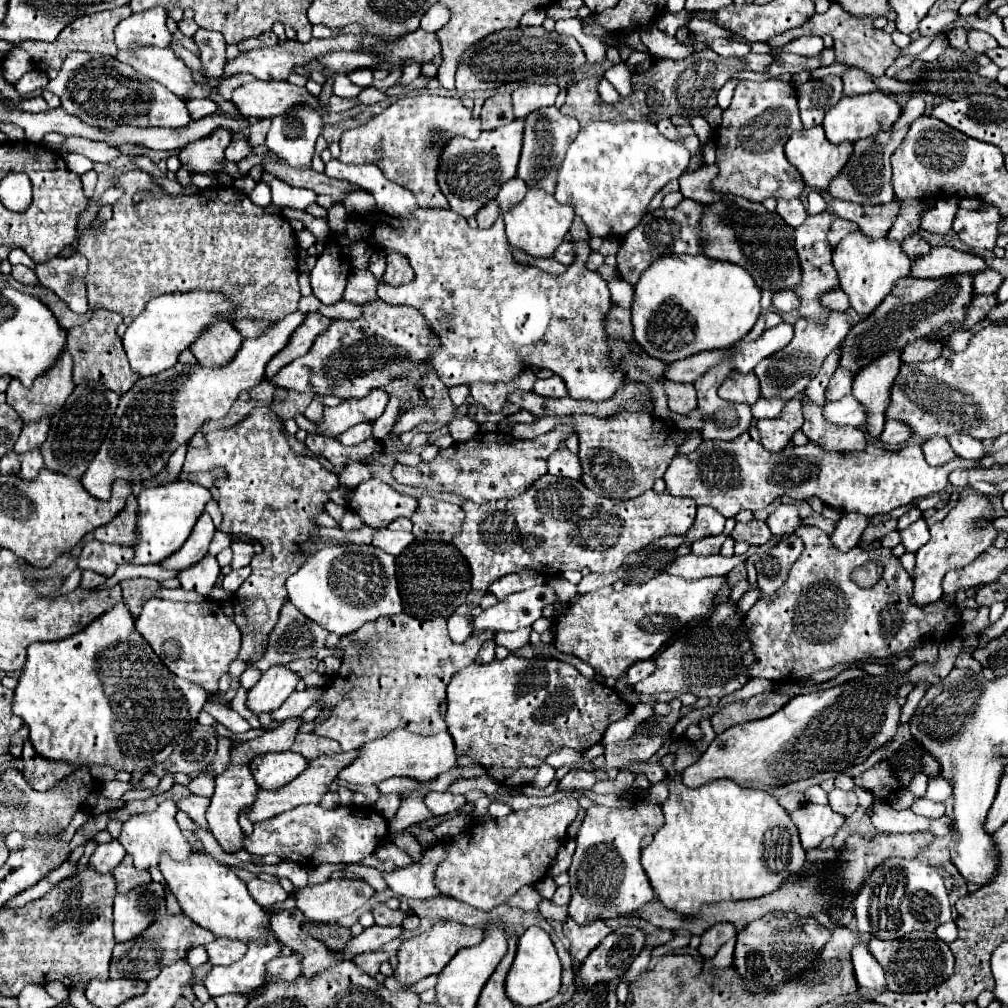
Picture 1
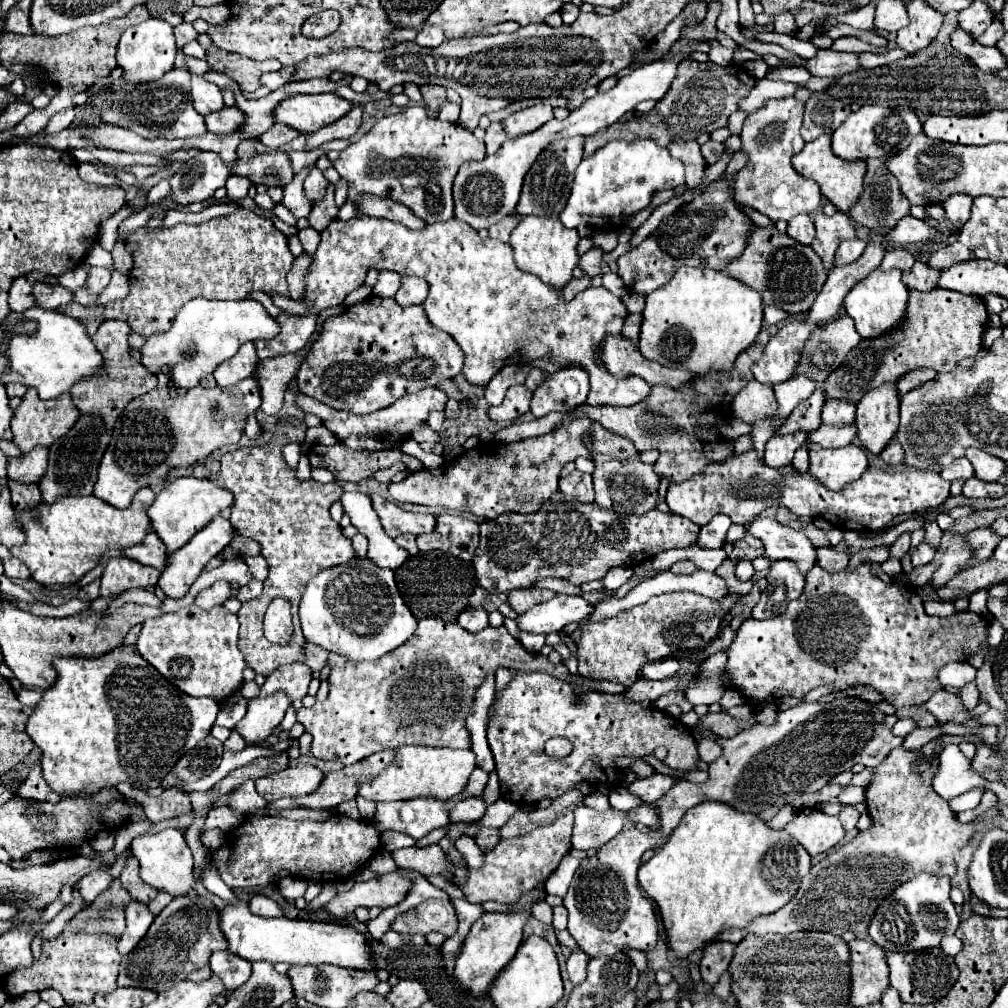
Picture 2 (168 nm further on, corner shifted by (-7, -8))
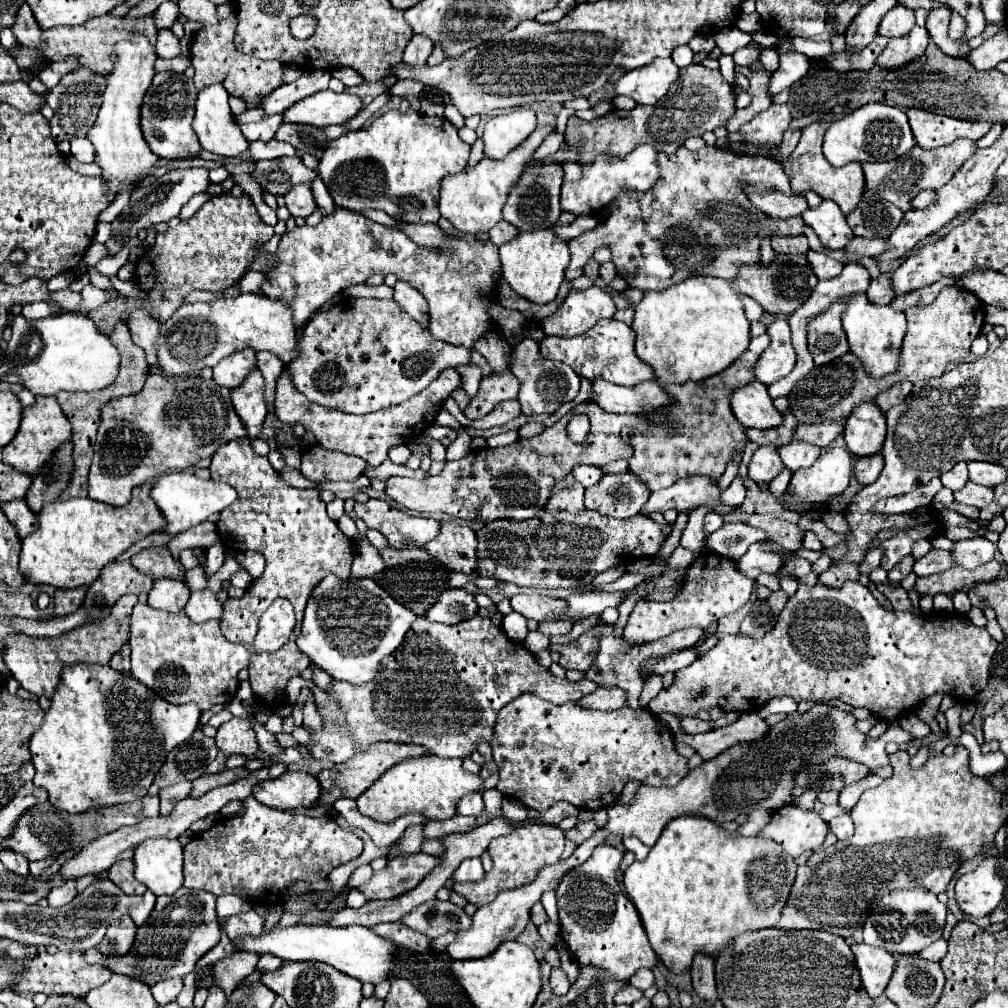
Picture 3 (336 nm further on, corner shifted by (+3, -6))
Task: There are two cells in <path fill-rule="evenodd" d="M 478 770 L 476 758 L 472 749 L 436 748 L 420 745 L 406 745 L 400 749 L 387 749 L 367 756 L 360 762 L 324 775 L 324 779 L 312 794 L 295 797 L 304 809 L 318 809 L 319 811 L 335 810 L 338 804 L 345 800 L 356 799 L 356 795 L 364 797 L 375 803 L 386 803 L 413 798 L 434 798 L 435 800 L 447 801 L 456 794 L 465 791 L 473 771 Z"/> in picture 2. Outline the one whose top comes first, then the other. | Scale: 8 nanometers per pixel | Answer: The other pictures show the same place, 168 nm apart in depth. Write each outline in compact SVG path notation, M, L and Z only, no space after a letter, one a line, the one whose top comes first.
M406 745L397 749L394 761L373 782L359 785L359 795L375 803L431 797L447 801L465 791L465 786L475 770L478 767L472 749Z
M387 749L367 756L360 762L324 775L324 779L312 794L295 797L304 809L335 810L345 800L356 799L359 785L373 782L392 761L397 749Z

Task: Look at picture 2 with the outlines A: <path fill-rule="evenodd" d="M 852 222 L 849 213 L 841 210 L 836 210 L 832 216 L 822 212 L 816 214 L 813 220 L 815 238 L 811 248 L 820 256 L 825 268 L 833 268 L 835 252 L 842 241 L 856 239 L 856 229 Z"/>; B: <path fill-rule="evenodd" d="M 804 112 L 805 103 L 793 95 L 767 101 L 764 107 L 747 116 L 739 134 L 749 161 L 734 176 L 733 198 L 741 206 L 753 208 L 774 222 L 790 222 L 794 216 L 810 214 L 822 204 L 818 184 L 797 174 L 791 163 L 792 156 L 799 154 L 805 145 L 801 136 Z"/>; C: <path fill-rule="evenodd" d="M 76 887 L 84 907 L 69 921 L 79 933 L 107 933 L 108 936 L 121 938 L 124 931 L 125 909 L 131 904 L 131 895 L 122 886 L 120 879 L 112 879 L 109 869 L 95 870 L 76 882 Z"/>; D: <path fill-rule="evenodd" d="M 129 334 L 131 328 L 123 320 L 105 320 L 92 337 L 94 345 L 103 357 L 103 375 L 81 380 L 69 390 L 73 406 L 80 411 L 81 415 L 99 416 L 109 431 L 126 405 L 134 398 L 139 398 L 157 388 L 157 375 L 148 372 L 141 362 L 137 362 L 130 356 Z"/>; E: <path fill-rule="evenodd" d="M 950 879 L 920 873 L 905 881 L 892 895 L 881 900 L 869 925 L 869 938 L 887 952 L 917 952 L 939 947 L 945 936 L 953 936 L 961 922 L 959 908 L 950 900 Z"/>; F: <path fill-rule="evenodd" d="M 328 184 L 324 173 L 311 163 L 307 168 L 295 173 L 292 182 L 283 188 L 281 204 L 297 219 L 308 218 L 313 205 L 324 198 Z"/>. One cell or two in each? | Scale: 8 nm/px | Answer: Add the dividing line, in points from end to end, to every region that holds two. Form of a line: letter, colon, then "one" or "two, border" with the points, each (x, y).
A: one
B: one
C: two, border (113, 879), (90, 903), (85, 905)
D: one
E: one
F: two, border (313, 165), (302, 184), (303, 196), (312, 205)

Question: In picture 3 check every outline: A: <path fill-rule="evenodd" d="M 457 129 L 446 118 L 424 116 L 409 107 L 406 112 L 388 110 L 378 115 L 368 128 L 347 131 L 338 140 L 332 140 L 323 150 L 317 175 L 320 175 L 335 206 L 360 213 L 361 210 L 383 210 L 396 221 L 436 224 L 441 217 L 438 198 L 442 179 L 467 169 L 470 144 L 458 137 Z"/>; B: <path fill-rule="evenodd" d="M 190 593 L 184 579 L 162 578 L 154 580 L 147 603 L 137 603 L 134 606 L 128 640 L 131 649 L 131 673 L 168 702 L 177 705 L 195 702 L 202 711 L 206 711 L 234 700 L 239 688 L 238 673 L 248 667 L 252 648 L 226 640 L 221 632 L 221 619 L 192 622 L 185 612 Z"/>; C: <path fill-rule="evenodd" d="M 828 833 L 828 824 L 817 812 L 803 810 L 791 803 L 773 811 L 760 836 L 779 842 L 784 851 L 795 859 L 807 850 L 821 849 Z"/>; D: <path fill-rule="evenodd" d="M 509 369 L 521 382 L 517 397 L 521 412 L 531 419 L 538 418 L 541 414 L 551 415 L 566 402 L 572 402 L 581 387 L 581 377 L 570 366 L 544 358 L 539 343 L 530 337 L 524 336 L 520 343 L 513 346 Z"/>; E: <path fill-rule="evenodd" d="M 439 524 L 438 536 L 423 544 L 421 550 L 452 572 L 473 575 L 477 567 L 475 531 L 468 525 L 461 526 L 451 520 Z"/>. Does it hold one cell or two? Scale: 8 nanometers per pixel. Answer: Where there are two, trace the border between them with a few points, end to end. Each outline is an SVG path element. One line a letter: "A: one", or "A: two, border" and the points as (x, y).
A: one
B: two, border (147, 603), (157, 609), (166, 611), (184, 609)
C: one
D: one
E: one

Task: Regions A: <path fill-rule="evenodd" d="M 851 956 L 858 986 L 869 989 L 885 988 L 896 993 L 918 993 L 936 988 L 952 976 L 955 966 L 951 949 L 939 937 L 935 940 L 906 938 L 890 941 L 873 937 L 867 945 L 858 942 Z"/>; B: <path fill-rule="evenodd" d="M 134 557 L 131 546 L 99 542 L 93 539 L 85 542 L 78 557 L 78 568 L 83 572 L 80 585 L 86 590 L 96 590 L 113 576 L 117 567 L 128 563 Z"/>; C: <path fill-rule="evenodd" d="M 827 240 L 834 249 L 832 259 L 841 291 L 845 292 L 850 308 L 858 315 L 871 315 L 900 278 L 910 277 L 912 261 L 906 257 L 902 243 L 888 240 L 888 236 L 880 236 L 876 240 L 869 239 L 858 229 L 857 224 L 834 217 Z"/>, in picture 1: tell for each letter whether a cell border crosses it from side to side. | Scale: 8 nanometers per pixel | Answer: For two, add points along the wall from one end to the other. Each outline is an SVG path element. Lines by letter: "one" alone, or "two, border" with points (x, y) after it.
A: two, border (867, 944), (868, 951), (883, 969), (886, 988)
B: two, border (81, 570), (92, 569), (107, 577)
C: two, border (858, 230), (850, 231), (834, 248)

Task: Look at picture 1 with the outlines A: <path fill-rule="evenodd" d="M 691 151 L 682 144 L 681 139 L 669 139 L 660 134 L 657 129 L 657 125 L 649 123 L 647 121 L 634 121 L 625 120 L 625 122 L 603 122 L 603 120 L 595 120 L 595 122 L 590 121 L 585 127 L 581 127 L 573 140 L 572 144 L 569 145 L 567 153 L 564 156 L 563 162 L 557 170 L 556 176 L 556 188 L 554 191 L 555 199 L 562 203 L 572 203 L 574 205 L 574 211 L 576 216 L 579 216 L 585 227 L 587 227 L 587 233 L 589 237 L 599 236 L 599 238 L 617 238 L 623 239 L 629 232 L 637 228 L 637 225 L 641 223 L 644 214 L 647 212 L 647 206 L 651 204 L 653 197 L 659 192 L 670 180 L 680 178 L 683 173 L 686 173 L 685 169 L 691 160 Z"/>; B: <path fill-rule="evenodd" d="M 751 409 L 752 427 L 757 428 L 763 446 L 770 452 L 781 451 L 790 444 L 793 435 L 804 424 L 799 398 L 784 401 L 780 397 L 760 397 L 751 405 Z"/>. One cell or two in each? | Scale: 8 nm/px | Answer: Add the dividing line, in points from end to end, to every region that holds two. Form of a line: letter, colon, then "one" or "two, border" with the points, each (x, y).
A: one
B: two, border (785, 401), (778, 416), (775, 418), (761, 418), (755, 423), (756, 426)

